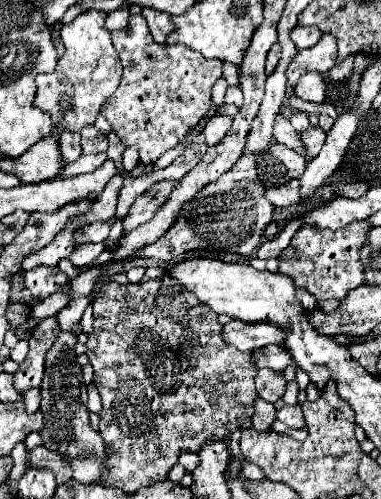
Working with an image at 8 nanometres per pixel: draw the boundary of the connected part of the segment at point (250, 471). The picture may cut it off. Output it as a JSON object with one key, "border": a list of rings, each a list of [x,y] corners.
{"border":[[[246,462],[246,464],[244,464],[242,474],[244,474],[248,480],[254,480],[254,482],[262,482],[262,480],[266,478],[266,476],[262,474],[262,470],[258,470],[256,464],[252,464],[252,462]]]}

